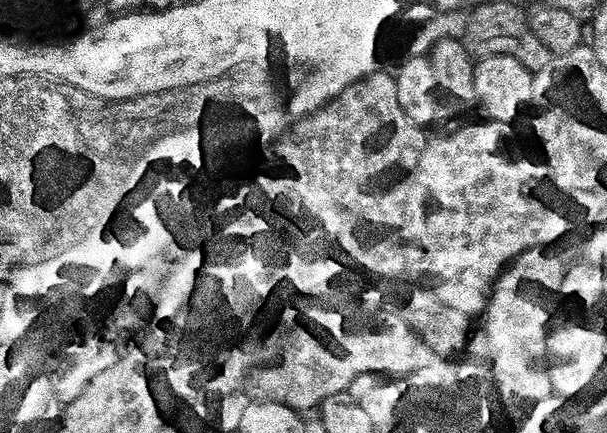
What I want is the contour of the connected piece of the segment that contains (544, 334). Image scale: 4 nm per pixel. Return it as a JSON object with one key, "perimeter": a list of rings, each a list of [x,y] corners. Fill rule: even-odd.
{"perimeter":[[[550,247],[530,248],[525,250],[512,264],[508,264],[491,289],[483,320],[483,332],[489,359],[491,362],[491,379],[495,382],[495,394],[500,405],[511,412],[522,414],[532,404],[541,402],[541,398],[552,395],[551,369],[547,363],[547,338],[553,324],[551,311],[555,300],[560,299],[559,291],[563,285],[565,263]]]}

